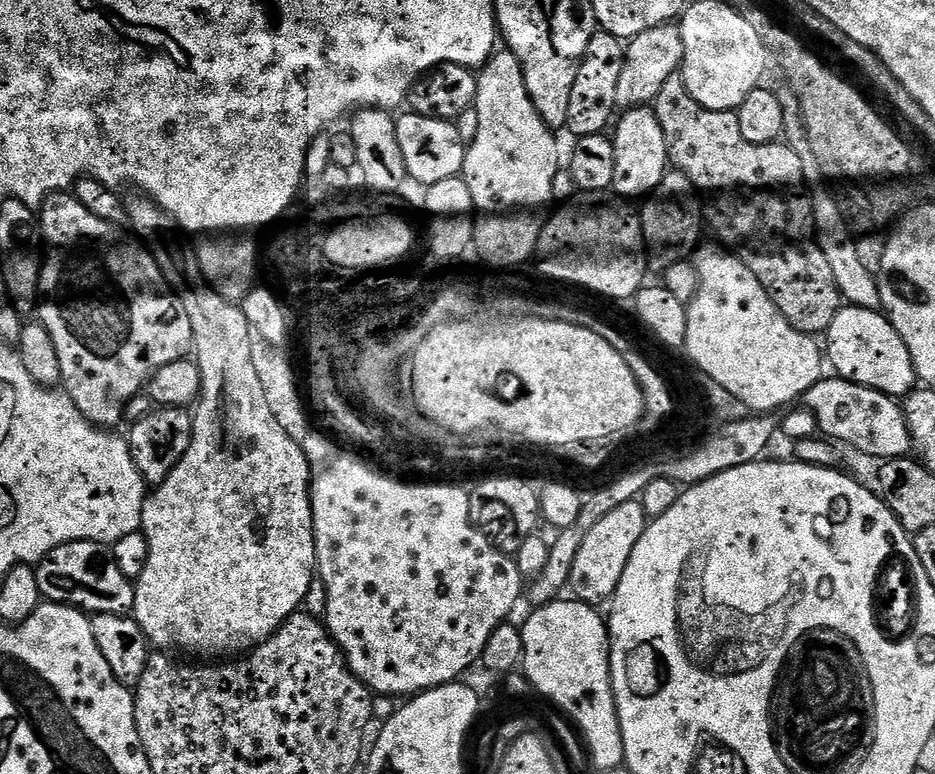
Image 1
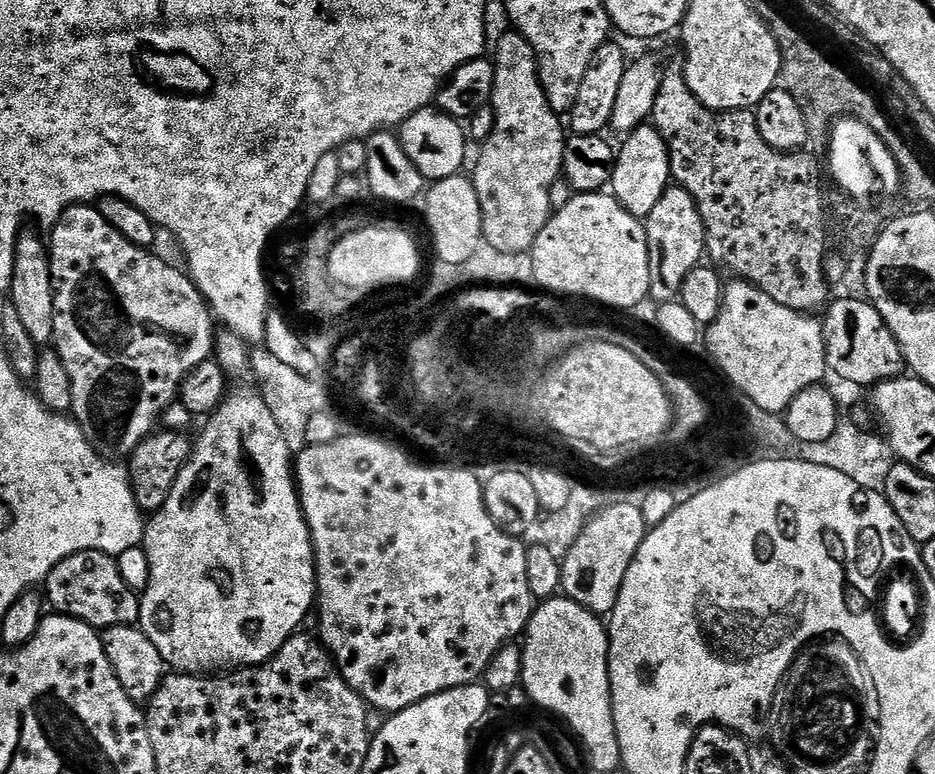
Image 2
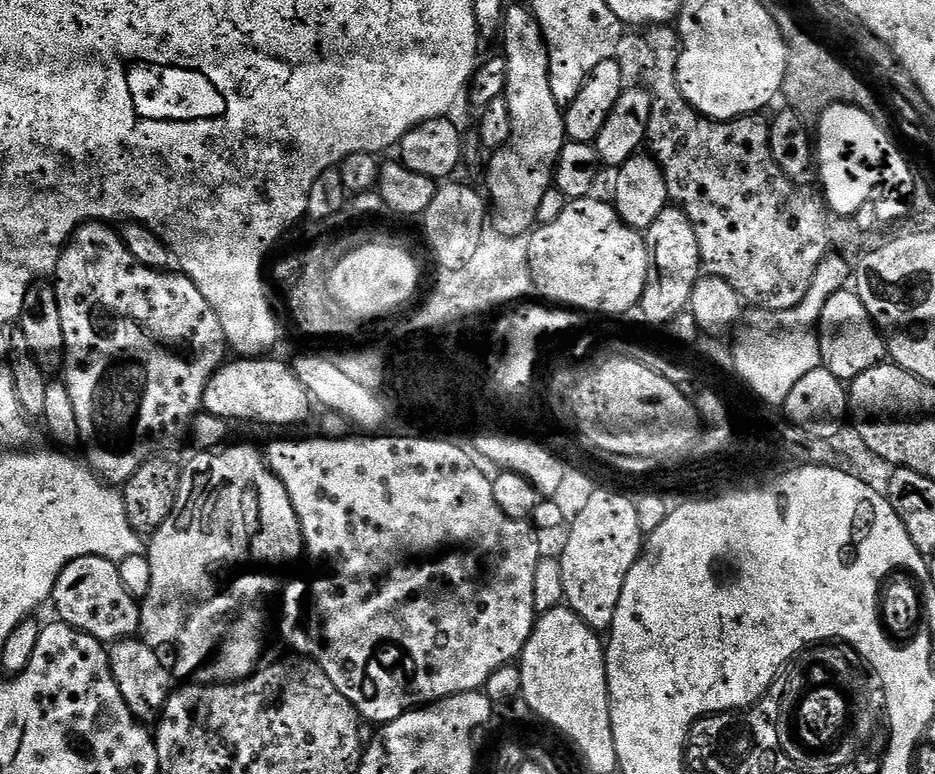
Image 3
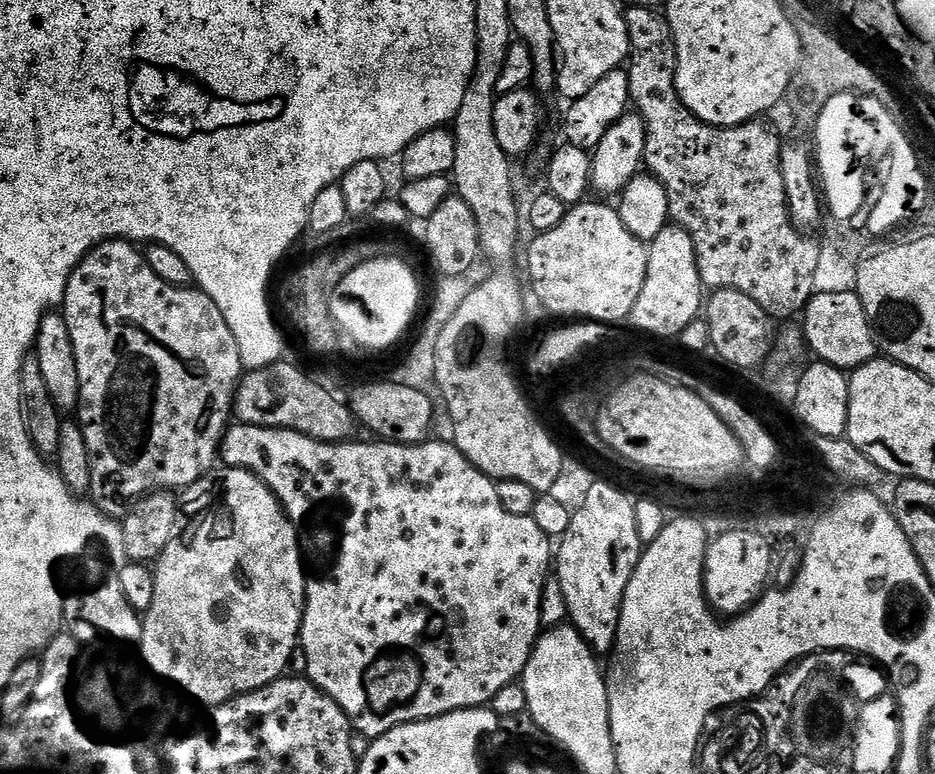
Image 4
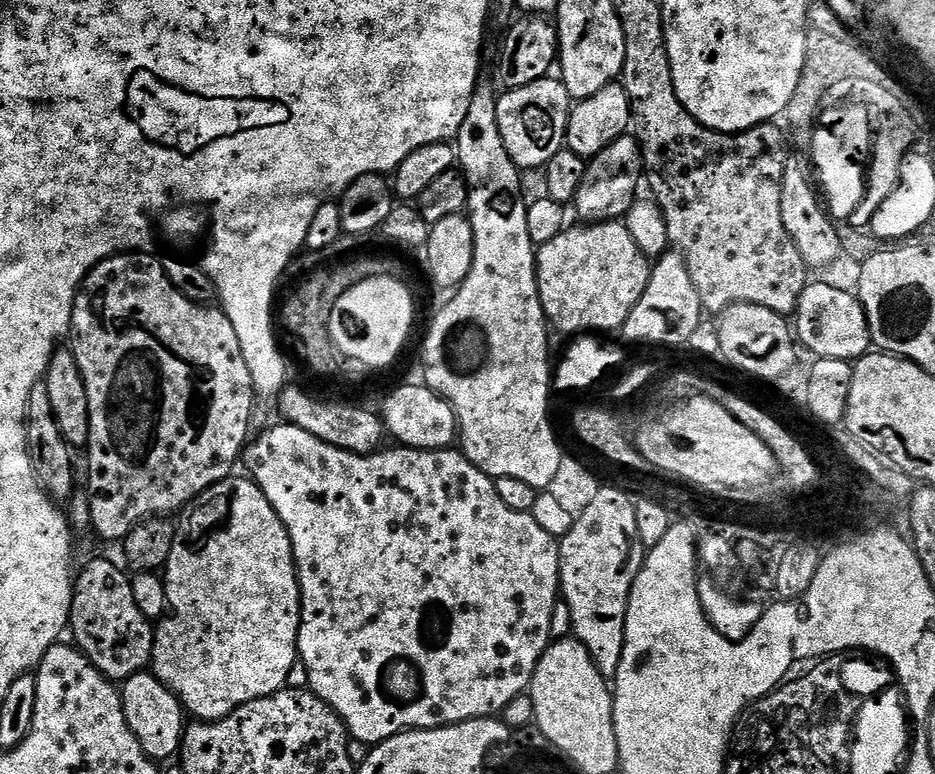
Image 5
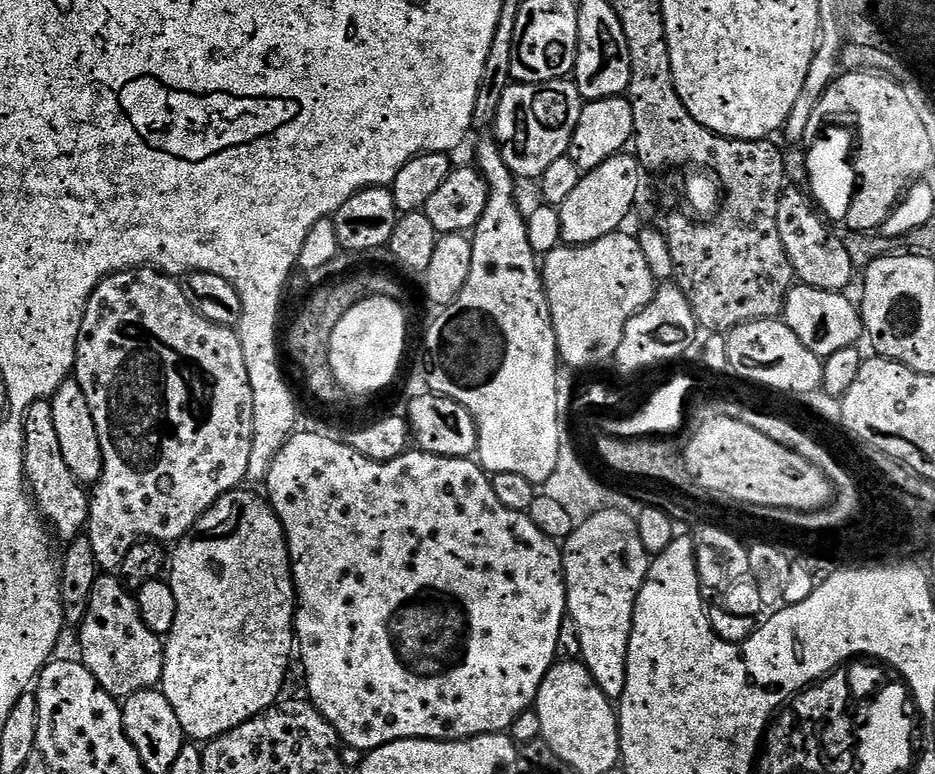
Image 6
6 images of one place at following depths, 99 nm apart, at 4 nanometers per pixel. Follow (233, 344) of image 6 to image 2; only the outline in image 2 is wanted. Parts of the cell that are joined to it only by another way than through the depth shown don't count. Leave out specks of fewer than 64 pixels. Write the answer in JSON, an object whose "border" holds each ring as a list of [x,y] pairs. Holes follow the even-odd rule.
{"border":[[[87,203],[75,204],[73,208],[67,208],[58,223],[51,225],[52,244],[47,245],[46,251],[50,262],[50,274],[52,275],[52,289],[54,290],[54,334],[52,344],[54,350],[62,358],[62,366],[66,366],[66,374],[70,374],[70,390],[74,390],[74,402],[71,415],[74,417],[80,429],[86,434],[86,438],[94,446],[99,456],[117,462],[131,456],[133,450],[147,436],[152,435],[154,429],[161,423],[164,411],[170,407],[180,395],[180,383],[202,362],[206,362],[214,352],[214,317],[210,311],[210,305],[204,296],[196,288],[187,271],[175,268],[156,256],[147,248],[126,242],[106,218],[102,218],[99,207],[89,206]]]}

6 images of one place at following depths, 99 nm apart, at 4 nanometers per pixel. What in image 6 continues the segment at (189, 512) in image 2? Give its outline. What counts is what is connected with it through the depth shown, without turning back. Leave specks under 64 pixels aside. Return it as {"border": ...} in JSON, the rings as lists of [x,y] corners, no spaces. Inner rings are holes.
{"border":[[[237,490],[222,494],[208,510],[194,522],[191,530],[181,539],[175,541],[170,552],[170,571],[166,579],[174,590],[176,613],[174,626],[164,640],[164,665],[162,678],[158,688],[164,693],[166,702],[174,706],[174,714],[178,714],[178,722],[182,722],[185,737],[192,742],[207,742],[216,740],[222,734],[242,726],[250,718],[262,714],[281,699],[280,691],[284,688],[284,679],[288,676],[288,663],[294,660],[294,625],[296,622],[296,584],[292,581],[292,560],[288,556],[288,538],[284,527],[271,503],[263,495],[255,496],[252,492]]]}

